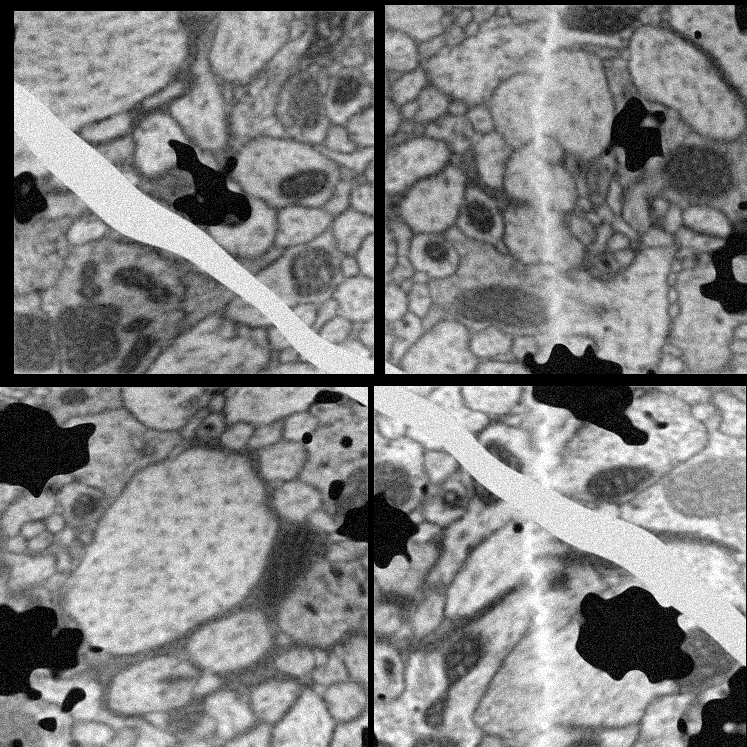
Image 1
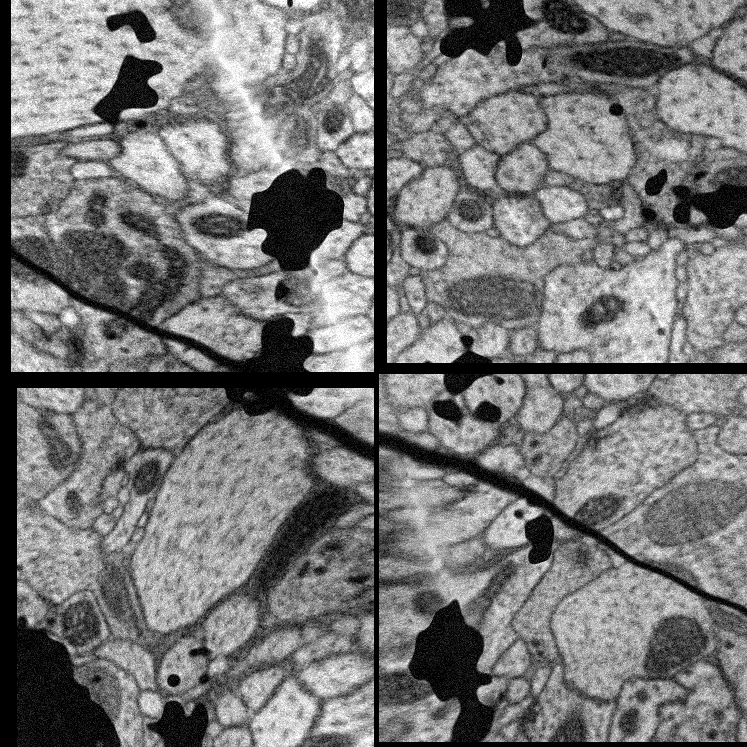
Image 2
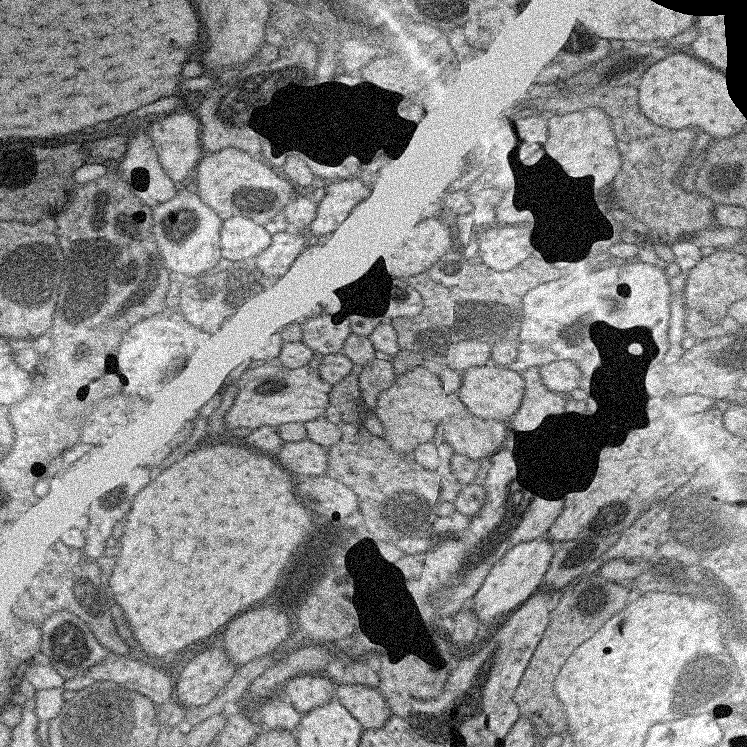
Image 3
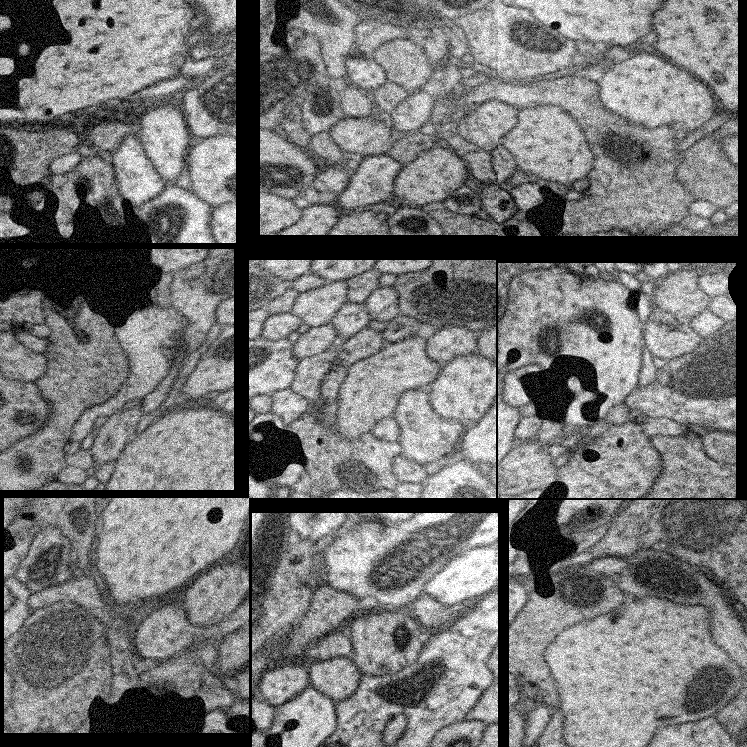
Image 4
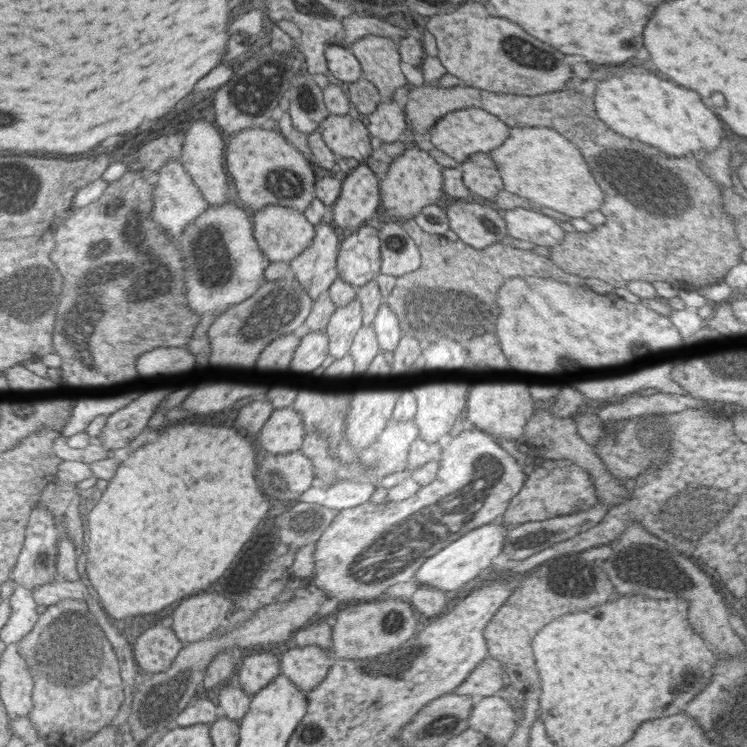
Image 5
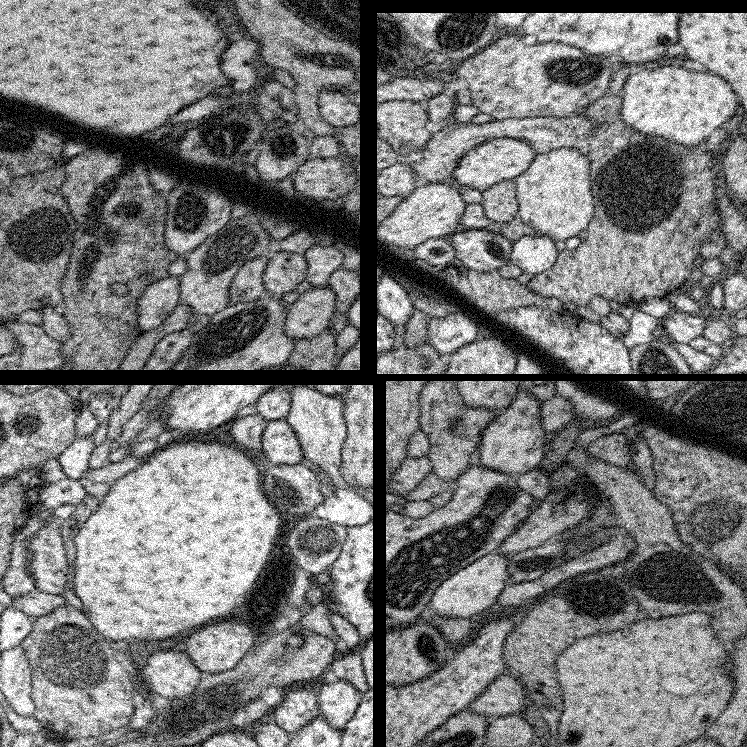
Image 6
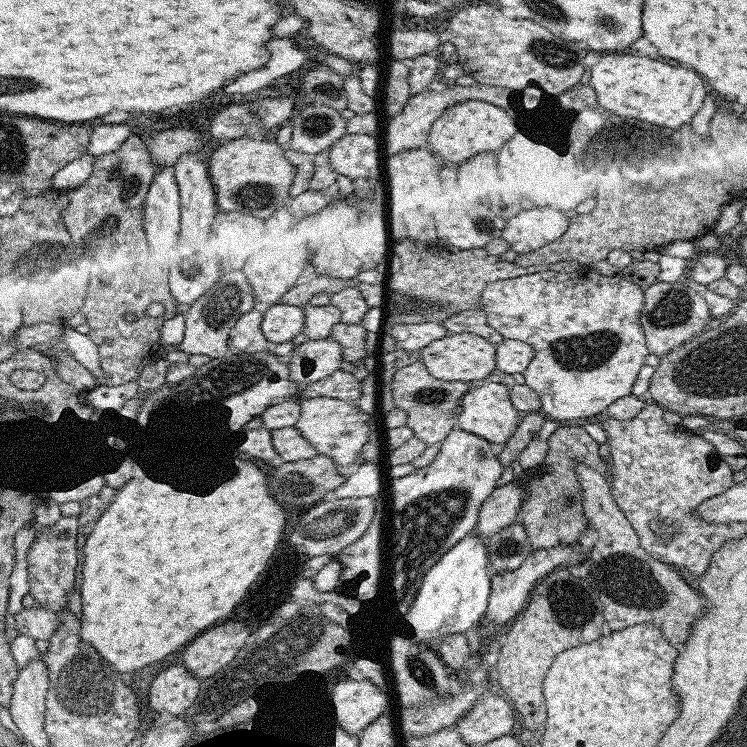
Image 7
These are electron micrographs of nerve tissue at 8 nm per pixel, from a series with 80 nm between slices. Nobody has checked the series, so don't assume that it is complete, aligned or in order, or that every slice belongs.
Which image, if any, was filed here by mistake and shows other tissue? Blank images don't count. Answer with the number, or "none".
none

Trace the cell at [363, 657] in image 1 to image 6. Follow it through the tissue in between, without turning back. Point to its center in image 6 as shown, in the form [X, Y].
[408, 654]

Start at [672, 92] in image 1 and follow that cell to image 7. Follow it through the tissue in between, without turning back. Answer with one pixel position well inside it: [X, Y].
[632, 86]

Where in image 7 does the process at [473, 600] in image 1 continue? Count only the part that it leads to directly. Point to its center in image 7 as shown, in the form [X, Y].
[454, 594]

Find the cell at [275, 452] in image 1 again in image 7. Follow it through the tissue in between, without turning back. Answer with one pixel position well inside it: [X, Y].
[289, 446]

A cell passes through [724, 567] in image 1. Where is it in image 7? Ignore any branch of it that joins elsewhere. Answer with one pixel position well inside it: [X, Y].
[606, 707]

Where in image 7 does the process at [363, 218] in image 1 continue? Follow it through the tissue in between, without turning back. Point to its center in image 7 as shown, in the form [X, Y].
[271, 277]

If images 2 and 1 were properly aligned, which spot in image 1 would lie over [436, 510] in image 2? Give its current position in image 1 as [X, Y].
[400, 578]

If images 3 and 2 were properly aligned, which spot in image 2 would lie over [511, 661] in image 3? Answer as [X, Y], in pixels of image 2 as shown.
[513, 593]

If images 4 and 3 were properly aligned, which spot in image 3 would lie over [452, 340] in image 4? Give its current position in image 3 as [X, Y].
[459, 353]

